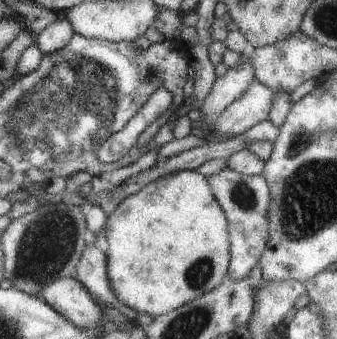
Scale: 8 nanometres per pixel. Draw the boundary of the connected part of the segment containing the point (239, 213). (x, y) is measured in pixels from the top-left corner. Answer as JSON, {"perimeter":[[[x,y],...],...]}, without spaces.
{"perimeter":[[[228,165],[223,170],[208,177],[212,195],[220,204],[228,223],[228,243],[230,243],[230,263],[227,276],[232,281],[249,278],[249,273],[258,263],[268,241],[268,207],[270,207],[270,189],[262,174],[244,175],[232,171]]]}

